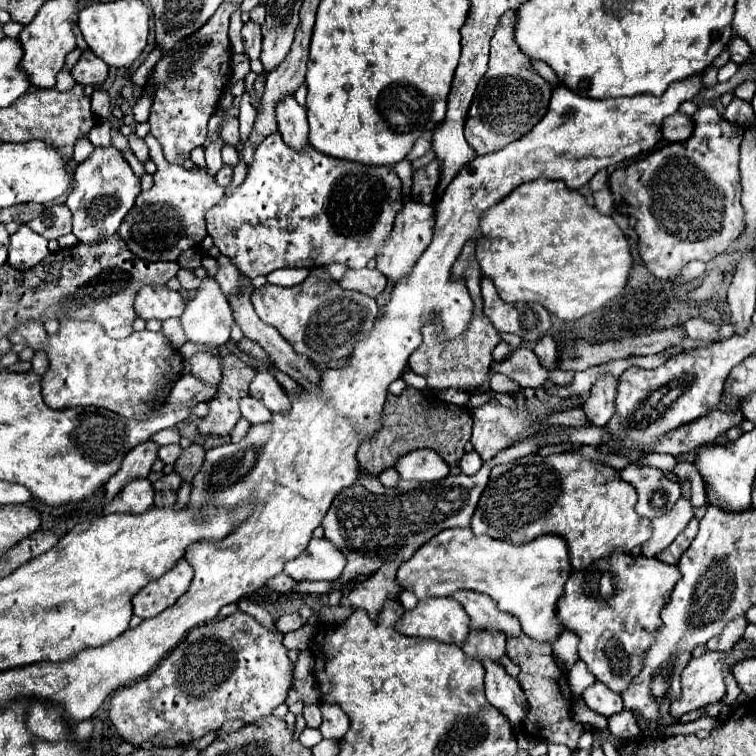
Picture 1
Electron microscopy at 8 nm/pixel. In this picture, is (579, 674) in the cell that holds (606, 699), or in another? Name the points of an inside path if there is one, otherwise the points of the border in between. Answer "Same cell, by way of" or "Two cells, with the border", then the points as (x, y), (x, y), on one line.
Two cells, with the border (582, 697), (583, 692), (589, 686), (591, 686), (591, 684), (594, 684), (596, 680)

